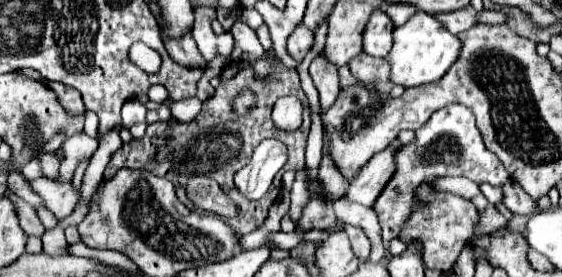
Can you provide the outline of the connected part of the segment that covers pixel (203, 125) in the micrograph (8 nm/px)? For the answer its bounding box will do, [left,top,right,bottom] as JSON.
[104,62,310,234]

